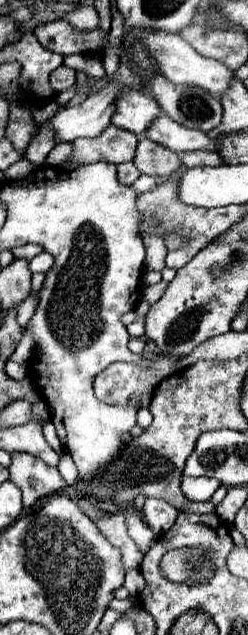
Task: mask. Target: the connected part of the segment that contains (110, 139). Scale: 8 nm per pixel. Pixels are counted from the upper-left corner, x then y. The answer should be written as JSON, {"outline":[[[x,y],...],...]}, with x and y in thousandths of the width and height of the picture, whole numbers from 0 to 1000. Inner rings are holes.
{"outline":[[[448,195],[391,217],[302,220],[294,243],[270,249],[270,258],[246,258],[246,261],[343,261],[399,252],[488,258],[488,255],[536,252],[544,233],[552,233],[552,214]]]}

